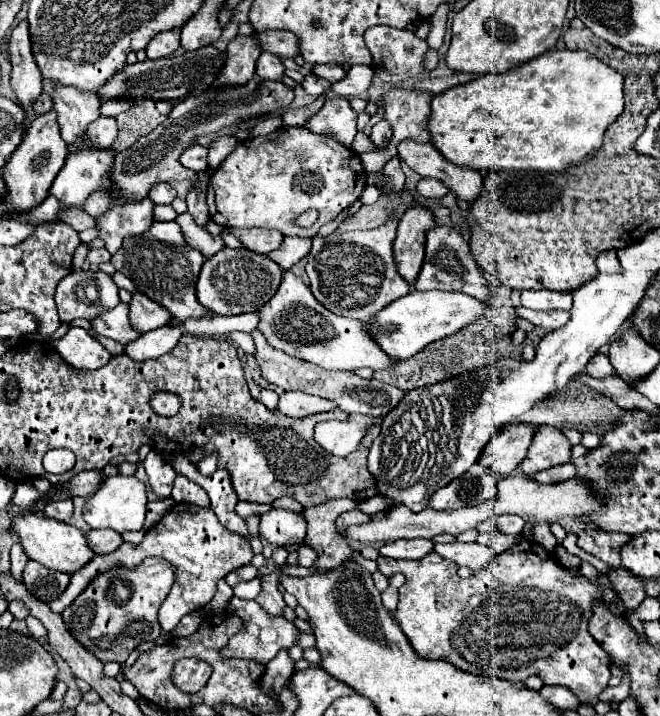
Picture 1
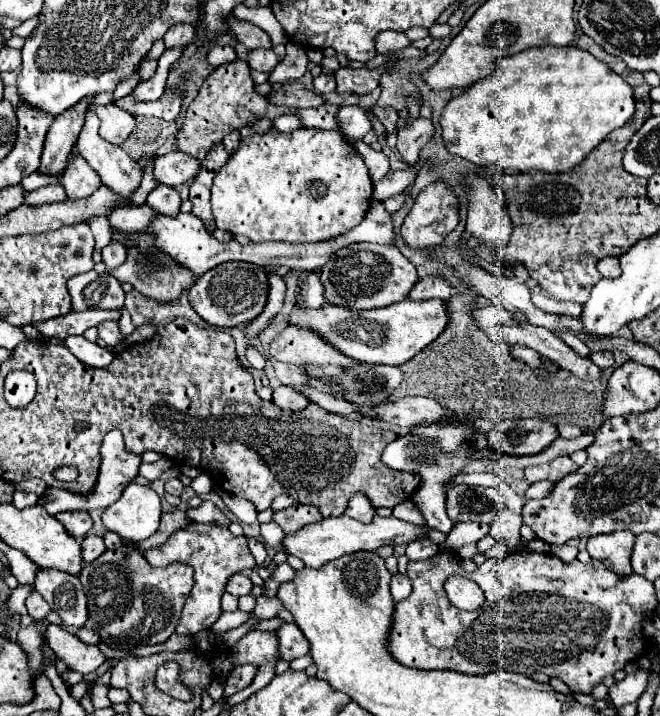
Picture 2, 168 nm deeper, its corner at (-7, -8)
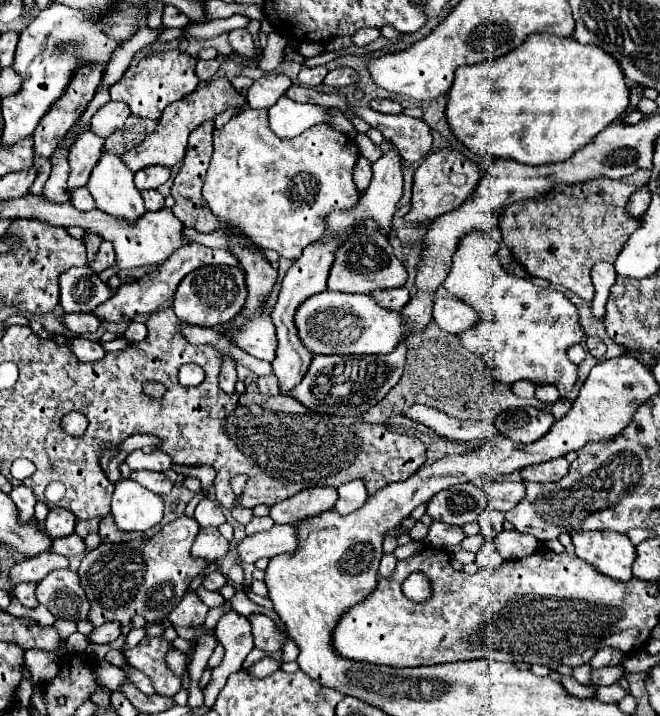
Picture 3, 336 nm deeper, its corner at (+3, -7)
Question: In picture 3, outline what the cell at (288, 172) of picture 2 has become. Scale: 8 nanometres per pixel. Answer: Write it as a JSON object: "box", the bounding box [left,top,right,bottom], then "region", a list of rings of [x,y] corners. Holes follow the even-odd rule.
{"box":[202,108,360,260],"region":[[[244,108],[224,128],[214,132],[214,154],[202,194],[214,216],[228,228],[246,236],[258,248],[270,248],[282,258],[296,260],[310,242],[320,240],[320,236],[328,230],[326,218],[334,210],[352,210],[358,204],[360,192],[352,180],[356,160],[356,142],[326,124],[312,126],[292,140],[282,140],[270,130],[266,110]]]}

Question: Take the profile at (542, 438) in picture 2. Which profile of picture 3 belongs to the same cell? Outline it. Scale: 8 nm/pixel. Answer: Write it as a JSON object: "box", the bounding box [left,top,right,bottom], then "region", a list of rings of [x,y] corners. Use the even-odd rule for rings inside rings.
{"box":[494,406,554,444],"region":[[[524,406],[502,412],[494,420],[498,434],[510,438],[516,444],[532,444],[548,434],[554,424],[554,416],[548,410]]]}

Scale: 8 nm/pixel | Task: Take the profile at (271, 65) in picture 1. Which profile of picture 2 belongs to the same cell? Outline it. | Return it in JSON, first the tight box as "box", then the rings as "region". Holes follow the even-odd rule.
{"box":[248,49,278,73],"region":[[[254,49],[254,51],[248,51],[248,65],[256,71],[272,73],[274,67],[278,65],[278,57],[272,49]]]}

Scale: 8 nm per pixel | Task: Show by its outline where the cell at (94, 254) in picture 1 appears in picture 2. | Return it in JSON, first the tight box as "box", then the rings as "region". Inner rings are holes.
{"box":[102,243,126,269],"region":[[[108,243],[102,249],[102,261],[108,265],[108,269],[114,269],[126,261],[126,249],[120,243]]]}

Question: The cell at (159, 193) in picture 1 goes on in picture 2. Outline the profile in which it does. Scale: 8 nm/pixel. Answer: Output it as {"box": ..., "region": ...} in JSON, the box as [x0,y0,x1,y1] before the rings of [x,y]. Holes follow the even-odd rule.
{"box":[146,185,180,215],"region":[[[158,185],[148,193],[146,203],[162,215],[178,215],[180,213],[180,195],[174,187]]]}

